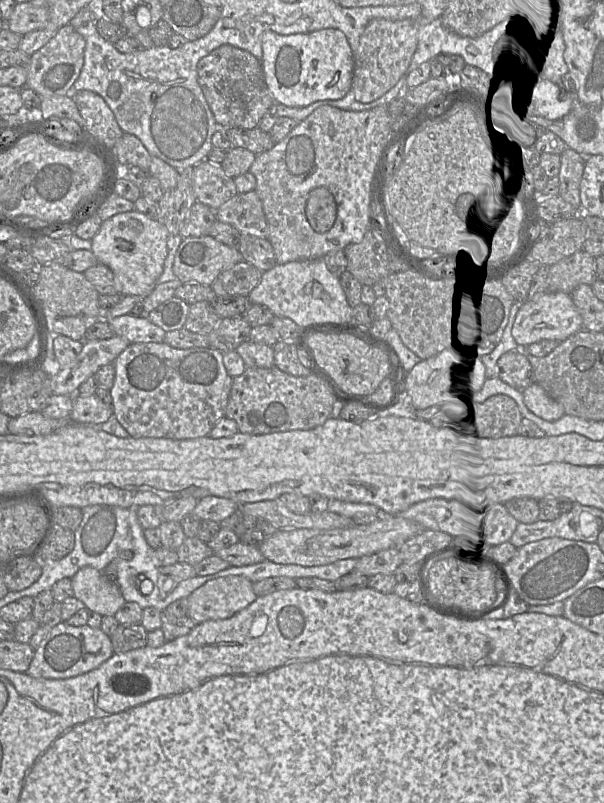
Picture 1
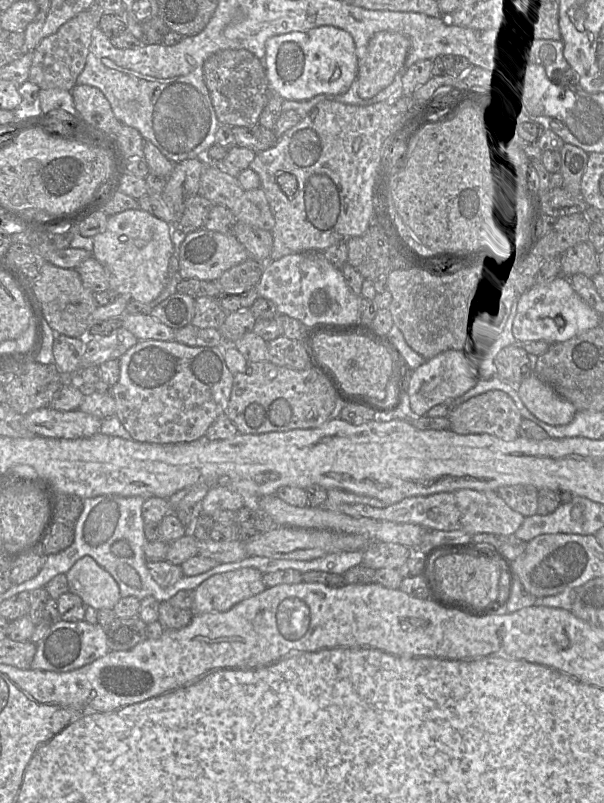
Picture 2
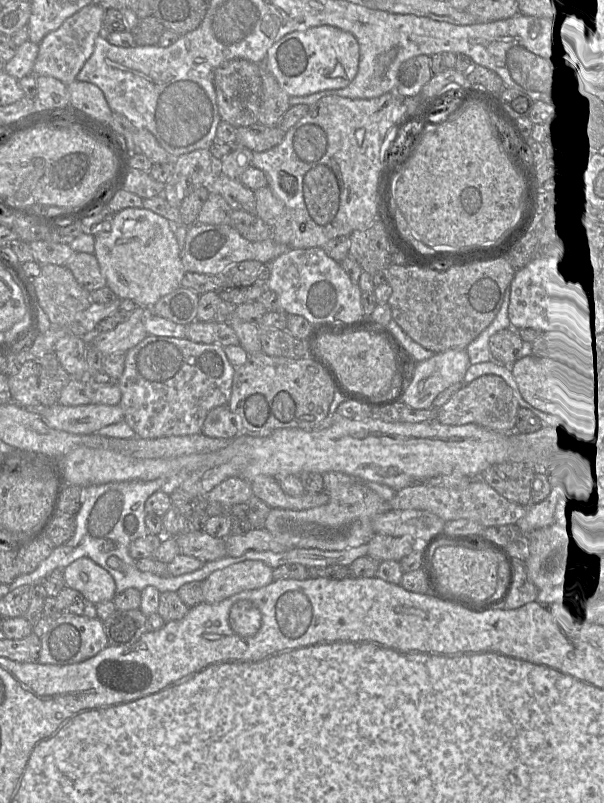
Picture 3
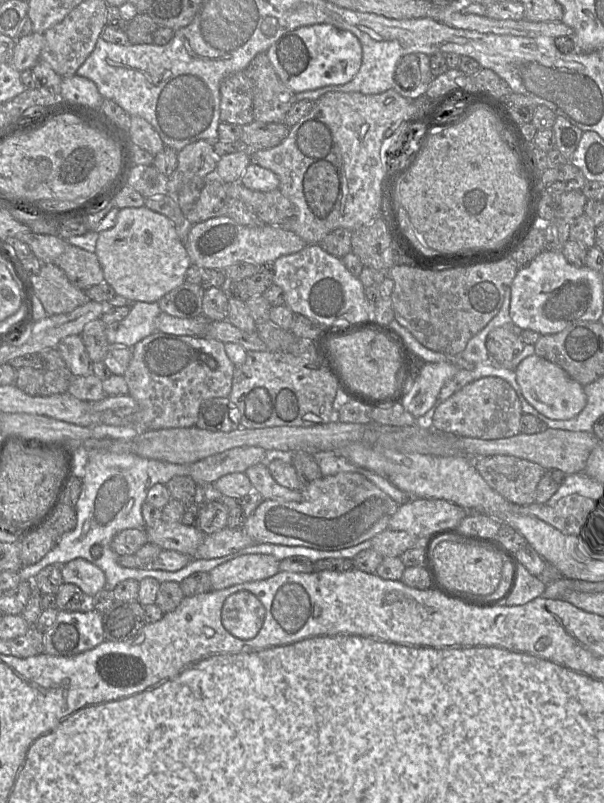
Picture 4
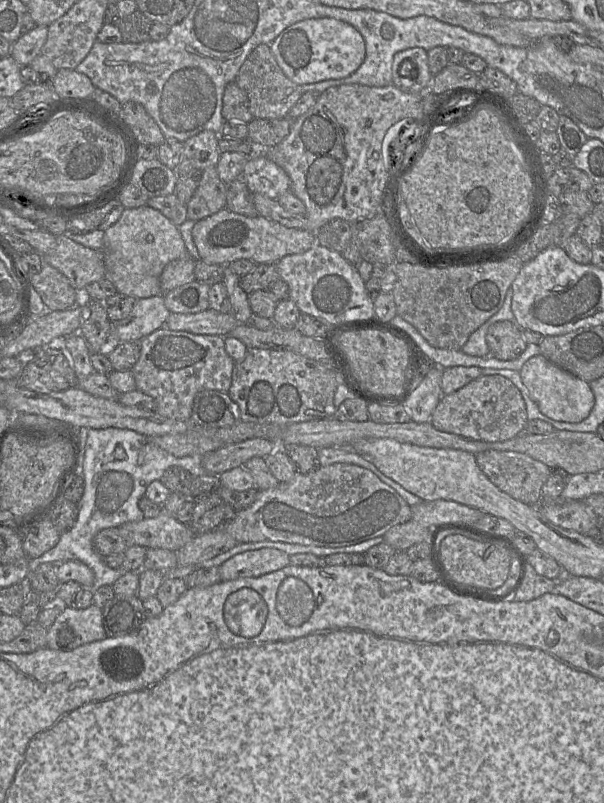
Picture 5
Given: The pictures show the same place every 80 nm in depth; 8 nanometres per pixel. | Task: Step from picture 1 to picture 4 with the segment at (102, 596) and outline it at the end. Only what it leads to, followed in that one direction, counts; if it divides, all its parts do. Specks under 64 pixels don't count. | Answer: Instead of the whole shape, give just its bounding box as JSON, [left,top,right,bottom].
[61,558,105,596]

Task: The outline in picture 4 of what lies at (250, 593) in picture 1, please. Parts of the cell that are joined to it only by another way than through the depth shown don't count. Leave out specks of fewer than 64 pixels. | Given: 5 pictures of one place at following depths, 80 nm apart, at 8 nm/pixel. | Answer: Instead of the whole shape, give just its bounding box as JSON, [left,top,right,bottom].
[212,554,280,590]

